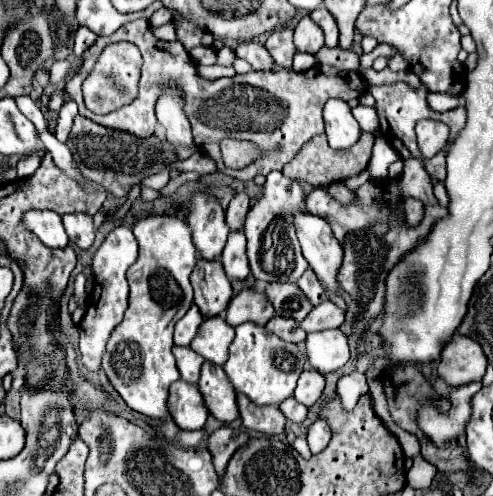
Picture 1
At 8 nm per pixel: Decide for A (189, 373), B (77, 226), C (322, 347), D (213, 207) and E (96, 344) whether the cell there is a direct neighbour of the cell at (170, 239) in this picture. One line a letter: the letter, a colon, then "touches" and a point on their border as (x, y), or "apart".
A: touches (175, 362)
B: apart
C: apart
D: touches (191, 237)
E: touches (128, 297)

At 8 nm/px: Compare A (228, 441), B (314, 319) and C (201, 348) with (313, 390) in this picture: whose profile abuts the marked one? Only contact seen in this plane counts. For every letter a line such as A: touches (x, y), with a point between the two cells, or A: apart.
A: apart
B: apart
C: apart

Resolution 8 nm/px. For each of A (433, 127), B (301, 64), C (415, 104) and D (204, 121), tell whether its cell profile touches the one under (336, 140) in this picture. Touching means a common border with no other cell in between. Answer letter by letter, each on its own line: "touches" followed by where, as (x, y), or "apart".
A: apart
B: apart
C: apart
D: touches (323, 108)

